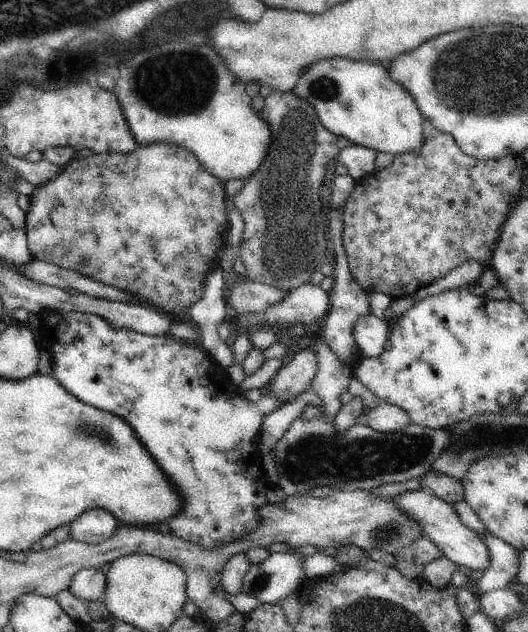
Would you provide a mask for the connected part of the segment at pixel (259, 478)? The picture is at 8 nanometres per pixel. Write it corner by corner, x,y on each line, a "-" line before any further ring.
69,312
63,315
63,320
62,324
55,331
45,334
45,336
49,336
49,339
53,339
53,343
56,343
56,346
51,348
49,355
52,368
51,375
55,376
57,381
67,391
70,391
71,395
75,395
79,401
85,401
85,403
89,403
93,407
111,411
111,413
127,419
127,423
133,425
137,437
143,441
147,451
161,465
161,469
169,475
173,485
185,495
185,509
169,521
173,535
177,535
177,537
181,537
185,541
191,541
195,545
203,547
203,549
215,549
215,547
223,547
223,545
227,545
227,543
231,543
235,539
241,539
245,533
251,533
259,525
259,509
265,503
268,503
267,489
274,486
269,482
269,478
264,473
262,467
260,427
261,423
263,423
263,415
269,415
269,413
275,411
281,405
281,399
275,397
271,392
264,393
257,402
246,399
227,378
226,370
218,363
215,363
200,344
179,341
172,338
168,333
161,336
153,336
139,332
121,331
115,329
107,319
83,312

